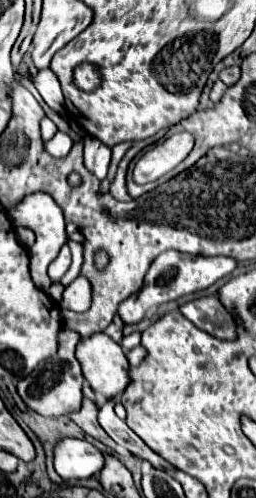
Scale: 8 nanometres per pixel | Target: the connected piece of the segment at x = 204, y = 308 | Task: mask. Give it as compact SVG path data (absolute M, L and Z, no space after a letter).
M217 295L199 297L179 307L179 311L199 329L219 339L235 339L237 323L233 315L219 303Z

